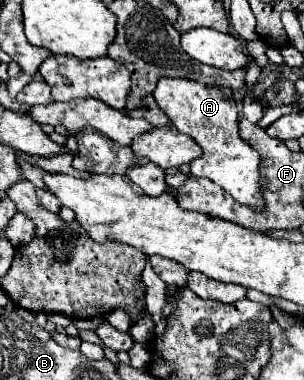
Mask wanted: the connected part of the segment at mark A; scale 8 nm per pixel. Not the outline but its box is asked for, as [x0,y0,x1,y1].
[152,77,266,213]

